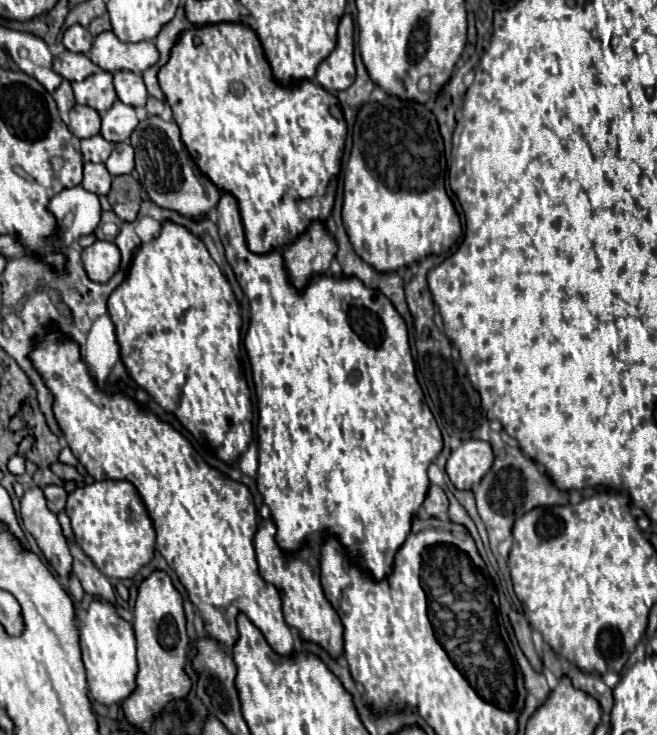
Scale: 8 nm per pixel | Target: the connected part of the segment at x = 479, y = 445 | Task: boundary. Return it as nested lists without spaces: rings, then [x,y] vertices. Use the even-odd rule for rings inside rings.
[[[469,438],[461,442],[457,450],[451,452],[447,460],[447,474],[455,488],[469,490],[475,484],[479,484],[479,480],[489,472],[491,464],[493,464],[491,444]]]

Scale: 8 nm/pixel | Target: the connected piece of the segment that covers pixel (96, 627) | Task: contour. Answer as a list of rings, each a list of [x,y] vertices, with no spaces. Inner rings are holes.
[[[95,598],[89,604],[85,616],[79,620],[79,644],[87,674],[87,688],[93,700],[103,706],[111,706],[125,700],[135,688],[133,680],[137,672],[135,636],[131,624],[117,614],[111,602]],[[109,624],[113,624],[113,628]]]

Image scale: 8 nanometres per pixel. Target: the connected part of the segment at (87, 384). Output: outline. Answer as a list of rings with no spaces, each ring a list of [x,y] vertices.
[[[53,332],[45,340],[41,340],[31,352],[31,360],[55,398],[53,412],[63,430],[67,446],[83,464],[87,474],[95,480],[97,474],[113,480],[127,480],[137,488],[157,534],[157,550],[167,560],[169,568],[177,574],[179,582],[185,586],[191,604],[197,608],[197,614],[203,620],[205,634],[217,644],[231,650],[235,646],[235,640],[239,640],[237,616],[245,614],[261,630],[267,644],[279,656],[293,656],[295,640],[283,620],[281,596],[277,588],[273,584],[267,584],[257,570],[253,538],[259,526],[257,508],[249,490],[243,484],[237,484],[225,478],[215,468],[207,466],[203,458],[193,450],[189,440],[169,424],[161,422],[155,414],[141,412],[139,406],[123,394],[109,394],[99,390],[93,378],[87,374],[87,366],[79,356],[77,344],[63,340],[59,332]]]

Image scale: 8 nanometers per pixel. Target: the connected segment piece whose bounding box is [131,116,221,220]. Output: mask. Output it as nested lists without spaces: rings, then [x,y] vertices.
[[[149,116],[133,130],[131,146],[135,148],[135,166],[139,182],[151,202],[159,204],[161,208],[171,208],[181,216],[193,220],[205,218],[217,206],[221,192],[195,166],[185,144],[181,142],[179,128],[175,122],[165,122],[159,116]]]

